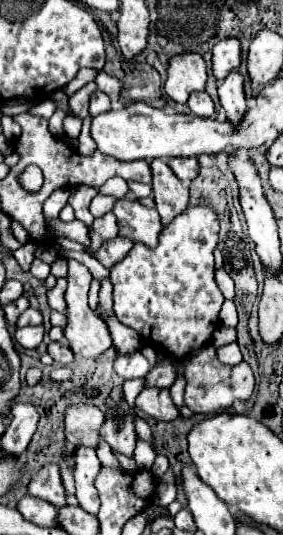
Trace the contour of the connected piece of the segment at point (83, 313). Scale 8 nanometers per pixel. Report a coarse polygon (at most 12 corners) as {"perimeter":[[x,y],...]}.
{"perimeter":[[71,259],[65,337],[75,357],[111,347],[107,323],[87,305],[93,275]]}

